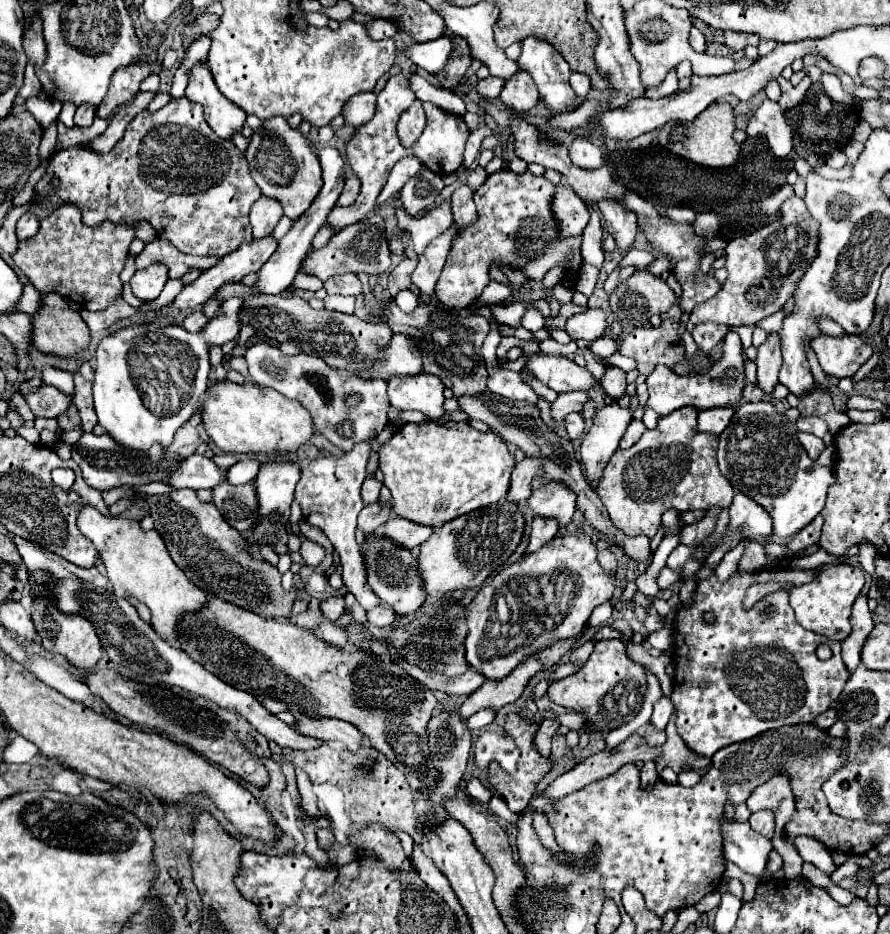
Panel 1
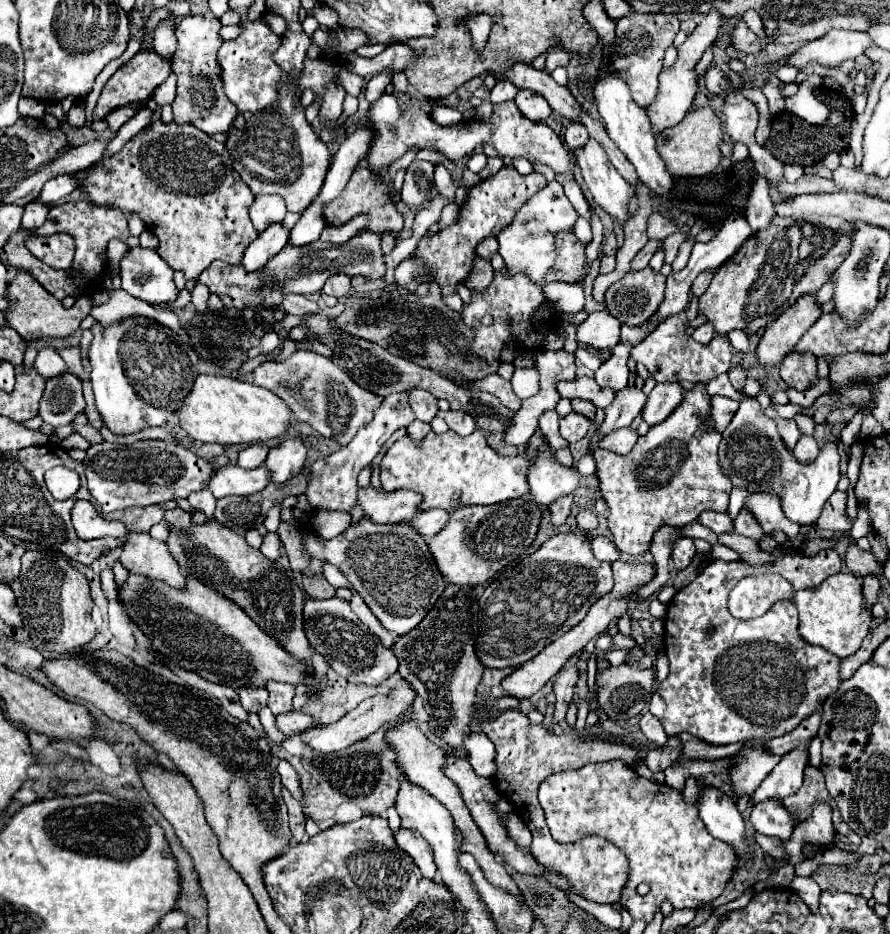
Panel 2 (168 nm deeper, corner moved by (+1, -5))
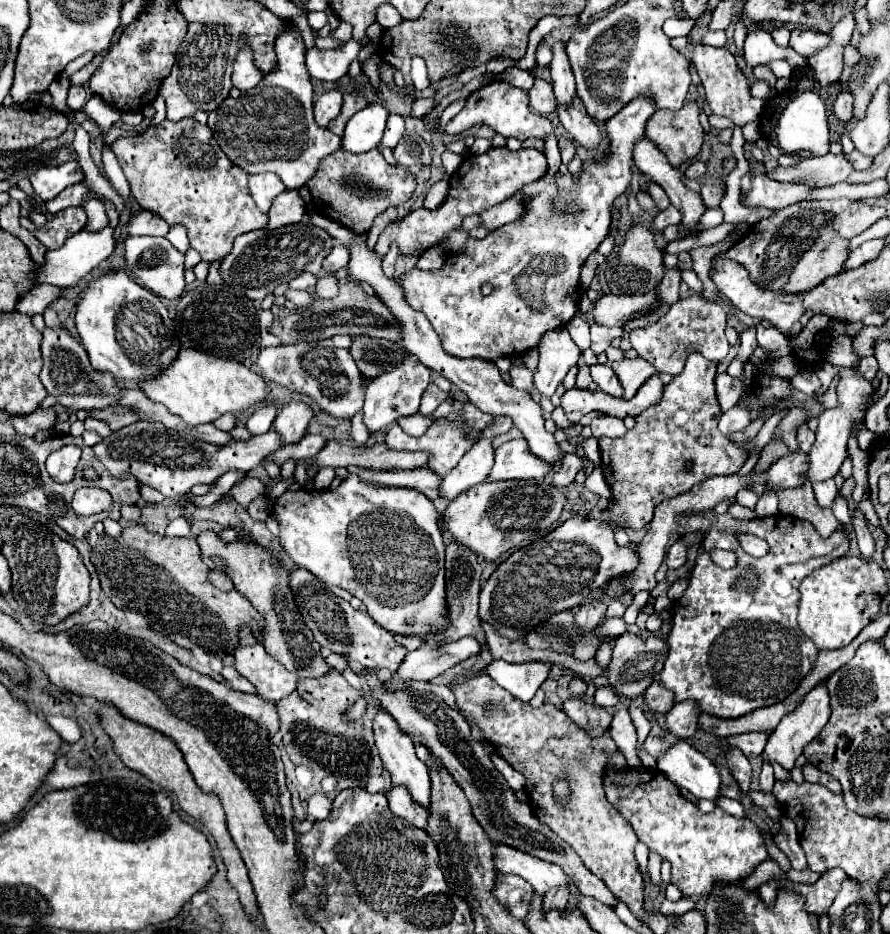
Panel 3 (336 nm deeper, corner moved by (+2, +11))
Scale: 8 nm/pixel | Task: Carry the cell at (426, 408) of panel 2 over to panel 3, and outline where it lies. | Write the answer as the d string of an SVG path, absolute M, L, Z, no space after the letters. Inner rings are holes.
M430 384L430 388L426 388L426 392L422 394L422 404L420 404L420 414L424 416L430 416L438 406L440 402L448 400L450 394L448 392L440 392L436 384Z

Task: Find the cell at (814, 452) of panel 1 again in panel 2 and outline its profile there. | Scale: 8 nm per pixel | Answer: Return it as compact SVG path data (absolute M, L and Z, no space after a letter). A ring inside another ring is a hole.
M801 436L799 442L795 444L793 452L795 452L795 458L797 458L799 462L809 464L809 462L813 462L813 460L817 458L819 446L817 446L817 442L815 442L813 436Z

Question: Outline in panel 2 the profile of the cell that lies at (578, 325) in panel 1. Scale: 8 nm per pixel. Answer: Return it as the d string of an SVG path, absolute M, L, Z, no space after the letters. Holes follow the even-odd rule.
M607 310L591 312L585 322L577 326L577 342L581 346L591 344L593 348L605 350L619 342L619 320L615 320Z

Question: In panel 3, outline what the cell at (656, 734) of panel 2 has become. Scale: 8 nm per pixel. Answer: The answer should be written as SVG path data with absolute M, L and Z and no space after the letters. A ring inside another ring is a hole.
M652 682L644 692L644 706L654 714L666 714L674 706L674 692L664 688L660 682Z

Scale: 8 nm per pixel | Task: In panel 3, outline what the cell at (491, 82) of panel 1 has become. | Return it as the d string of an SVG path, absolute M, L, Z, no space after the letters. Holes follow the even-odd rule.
M508 68L504 74L500 74L500 80L506 80L512 86L522 88L522 90L530 90L534 84L532 74L528 70L520 70L520 68Z

